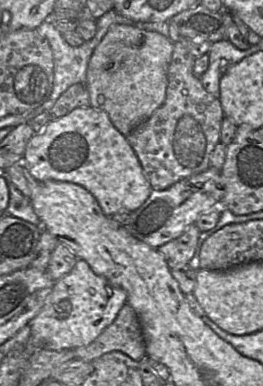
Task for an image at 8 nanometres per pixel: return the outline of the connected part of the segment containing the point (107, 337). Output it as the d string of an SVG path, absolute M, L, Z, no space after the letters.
M126 303L115 320L92 343L73 351L74 358L85 362L92 362L112 351L120 351L137 362L146 358L143 331L136 311Z

